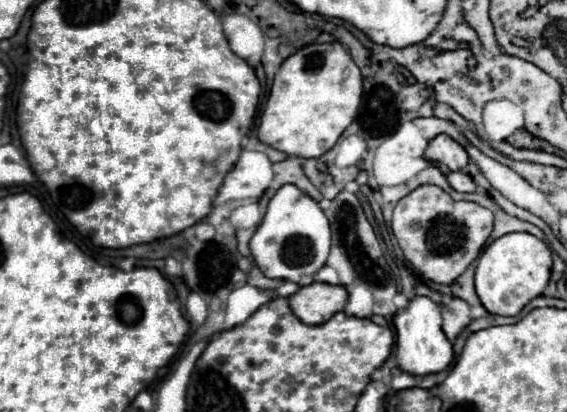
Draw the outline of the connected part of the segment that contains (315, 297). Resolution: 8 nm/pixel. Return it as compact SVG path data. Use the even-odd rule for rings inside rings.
M314 282L310 286L300 288L290 298L292 312L304 322L304 324L324 324L330 320L336 312L342 312L348 300L348 292L344 286L332 286L332 284L320 284Z

